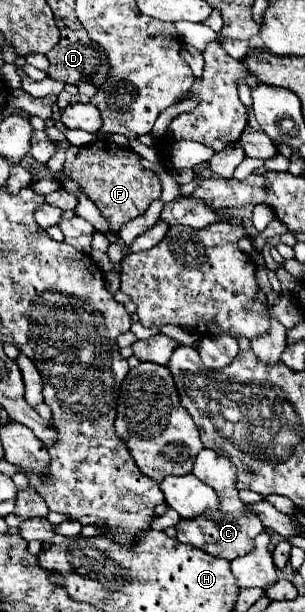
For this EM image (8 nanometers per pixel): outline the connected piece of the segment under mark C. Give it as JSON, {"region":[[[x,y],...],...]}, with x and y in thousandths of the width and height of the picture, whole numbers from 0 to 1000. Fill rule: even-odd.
{"region":[[[669,732],[636,752],[630,775],[643,781],[656,781],[662,788],[675,788],[689,797],[702,797],[702,804],[715,807],[715,817],[721,817],[715,840],[702,840],[702,846],[610,846],[610,850],[597,846],[577,856],[577,869],[584,869],[577,882],[597,889],[630,889],[675,905],[695,905],[708,912],[734,912],[748,918],[826,902],[833,879],[866,866],[866,859],[859,859],[859,853],[846,853],[846,846],[833,846],[833,840],[807,840],[807,827],[780,814],[767,758],[754,758],[748,748],[721,745],[715,739]]]}

